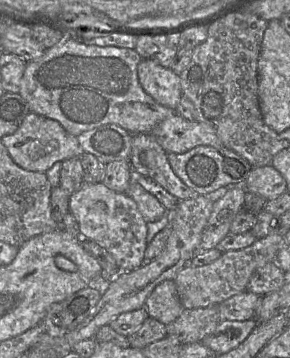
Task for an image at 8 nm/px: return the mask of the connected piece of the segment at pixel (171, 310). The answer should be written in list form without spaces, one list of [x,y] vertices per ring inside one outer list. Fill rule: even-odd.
[[[165,280],[158,284],[145,301],[144,308],[148,316],[169,325],[182,312],[177,287],[173,280]]]

